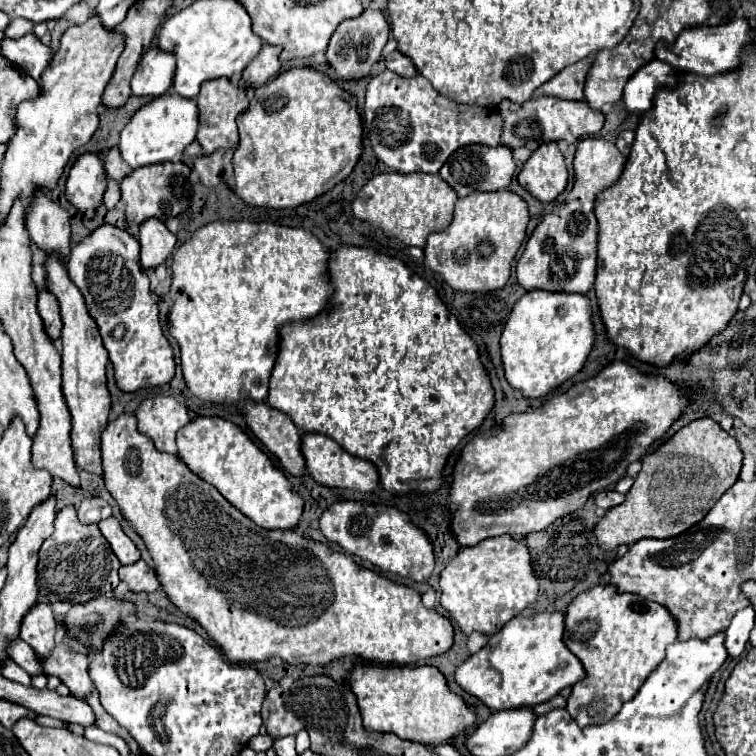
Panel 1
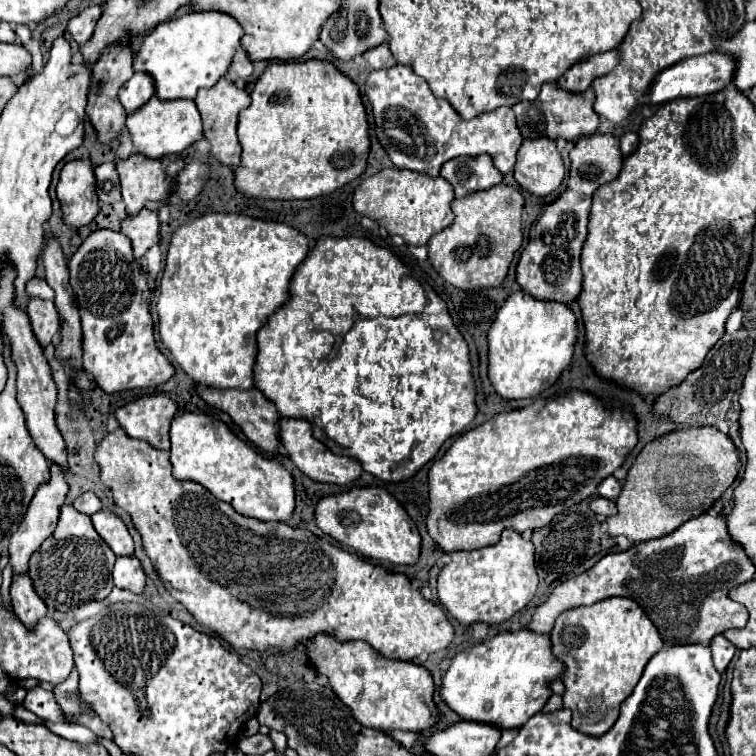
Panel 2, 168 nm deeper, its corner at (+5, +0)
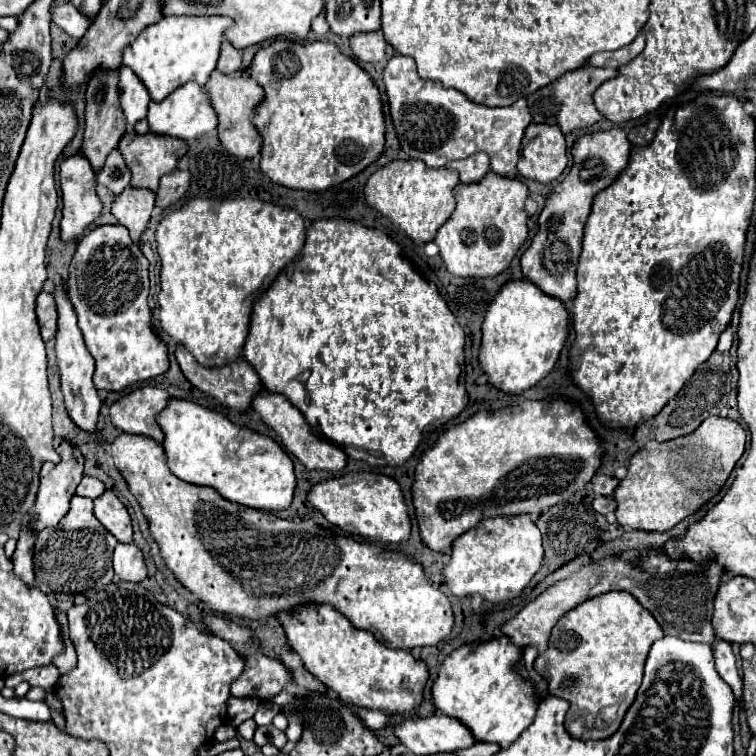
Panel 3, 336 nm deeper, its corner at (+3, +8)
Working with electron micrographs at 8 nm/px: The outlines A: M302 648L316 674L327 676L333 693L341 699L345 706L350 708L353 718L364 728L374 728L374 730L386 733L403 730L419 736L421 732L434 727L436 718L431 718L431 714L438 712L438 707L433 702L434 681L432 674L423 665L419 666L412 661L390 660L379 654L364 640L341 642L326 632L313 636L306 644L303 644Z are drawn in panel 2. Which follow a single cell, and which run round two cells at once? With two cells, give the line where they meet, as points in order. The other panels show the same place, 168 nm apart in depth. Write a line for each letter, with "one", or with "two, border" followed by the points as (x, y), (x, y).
A: one

